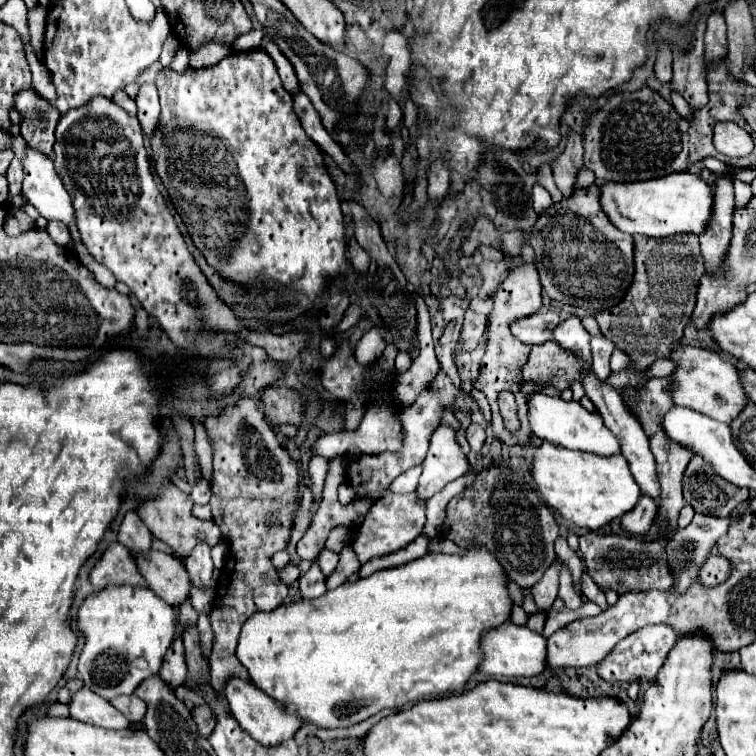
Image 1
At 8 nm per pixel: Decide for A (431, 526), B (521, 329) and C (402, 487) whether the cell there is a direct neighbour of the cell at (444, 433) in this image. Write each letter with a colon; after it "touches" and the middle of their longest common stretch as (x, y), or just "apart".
A: touches (446, 484)
B: apart
C: touches (418, 479)

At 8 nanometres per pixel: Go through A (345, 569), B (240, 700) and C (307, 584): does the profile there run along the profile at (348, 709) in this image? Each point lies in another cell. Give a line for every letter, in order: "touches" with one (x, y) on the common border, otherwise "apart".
A: touches (338, 586)
B: touches (275, 700)
C: touches (314, 597)

